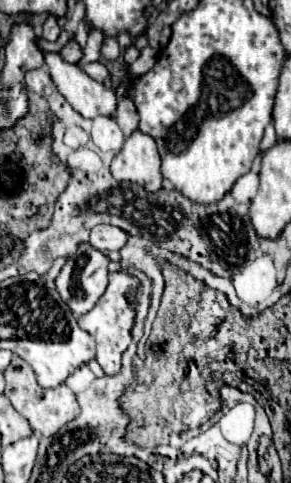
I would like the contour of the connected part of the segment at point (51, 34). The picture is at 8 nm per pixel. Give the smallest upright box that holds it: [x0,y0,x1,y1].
[42,16,60,42]

